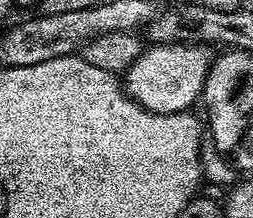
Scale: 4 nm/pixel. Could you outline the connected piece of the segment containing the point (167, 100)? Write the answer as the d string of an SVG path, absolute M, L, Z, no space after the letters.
M158 44L148 46L123 73L122 84L128 95L146 110L158 114L187 112L204 94L208 69L214 61L213 53L203 44Z

